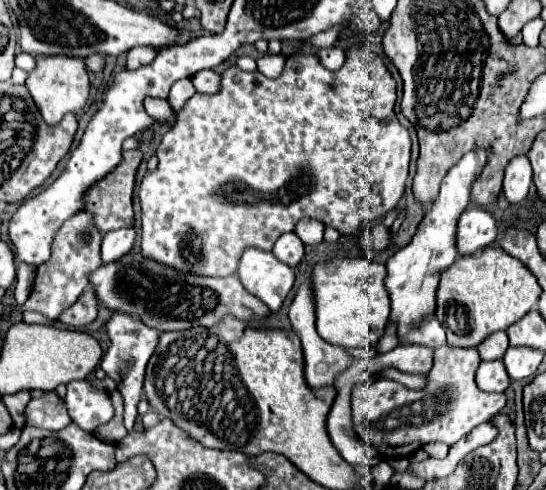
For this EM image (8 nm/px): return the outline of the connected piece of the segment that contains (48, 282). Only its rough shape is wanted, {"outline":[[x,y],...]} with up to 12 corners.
{"outline":[[80,211],[54,237],[26,303],[52,319],[102,265],[102,235]]}

